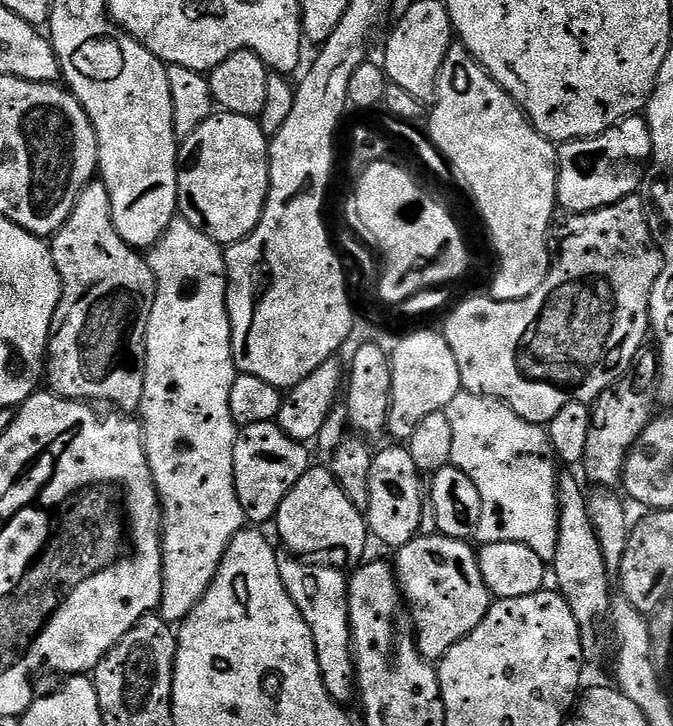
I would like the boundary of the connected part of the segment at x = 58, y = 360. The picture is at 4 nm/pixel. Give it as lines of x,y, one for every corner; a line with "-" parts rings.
103,180
88,181
78,194
72,213
51,237
50,247
52,261
60,275
60,301
48,335
47,387
65,400
105,400
121,413
135,413
144,393
144,339
156,297
156,279
147,259
118,234
112,221
110,194

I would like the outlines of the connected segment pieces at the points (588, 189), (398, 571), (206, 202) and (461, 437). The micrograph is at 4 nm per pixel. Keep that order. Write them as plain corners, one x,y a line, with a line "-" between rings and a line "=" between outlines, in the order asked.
643,115
628,116
620,123
608,128
597,136
588,136
584,140
569,140
559,145
558,167
556,169
556,199
565,213
579,214
593,212
599,208
610,206
622,198
633,195
636,187
641,187
642,177
646,172
652,154
652,139
648,129
648,121
=
415,536
401,548
395,549
394,571
396,583
404,594
409,612
412,613
412,627
418,641
420,653
430,662
439,662
455,644
466,638
486,618
488,607
494,603
494,597
488,591
482,578
480,558
477,549
467,540
455,540
449,536
=
223,110
208,116
206,122
202,122
198,130
194,130
194,134
190,134
178,144
176,154
178,216
221,246
231,246
239,240
245,240
258,226
268,197
269,143
270,137
262,130
259,119
=
463,390
457,394
454,402
450,402
450,406
446,411
450,418
450,430
454,430
454,443
450,445
451,467
462,470
462,474
466,474
466,478
470,478
470,482
474,482
474,486
478,486
478,498
482,498
482,518
478,518
475,539
480,540
481,545
493,544
494,542
518,542
522,546
530,546
530,550
534,550
534,554
538,554
538,558
542,558
545,562
552,561
558,546
558,518
560,517
560,511
558,510
558,494
556,493
558,464
553,456
552,445
548,442
547,431
539,424
526,422
521,416
514,414
514,410
510,405
503,404
501,400
495,400
493,396
479,396

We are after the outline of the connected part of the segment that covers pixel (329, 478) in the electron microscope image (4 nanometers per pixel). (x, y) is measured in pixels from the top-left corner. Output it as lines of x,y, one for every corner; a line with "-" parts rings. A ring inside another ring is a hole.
312,466
282,498
274,521
276,532
289,553
300,558
312,558
315,552
328,552
337,548
345,552
350,559
360,562
365,559
364,551
368,548
370,533
365,513
346,498
342,486
323,466

